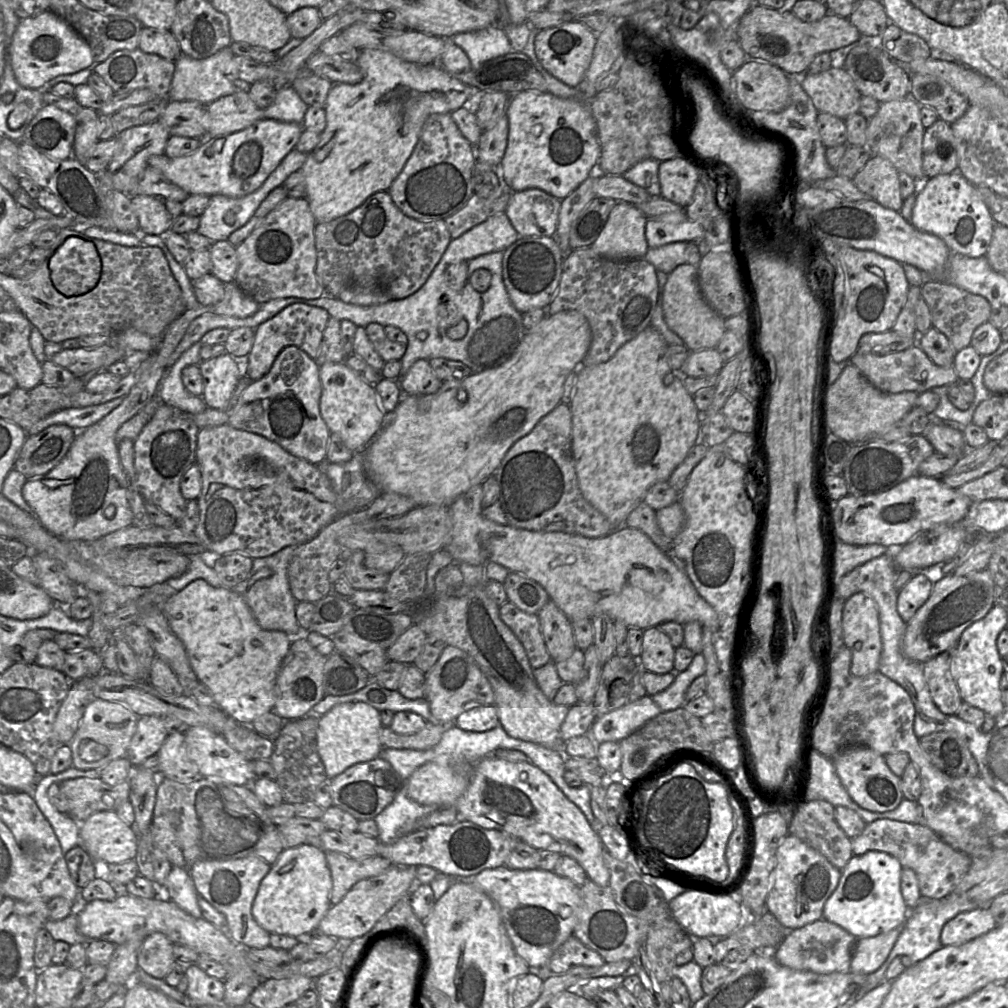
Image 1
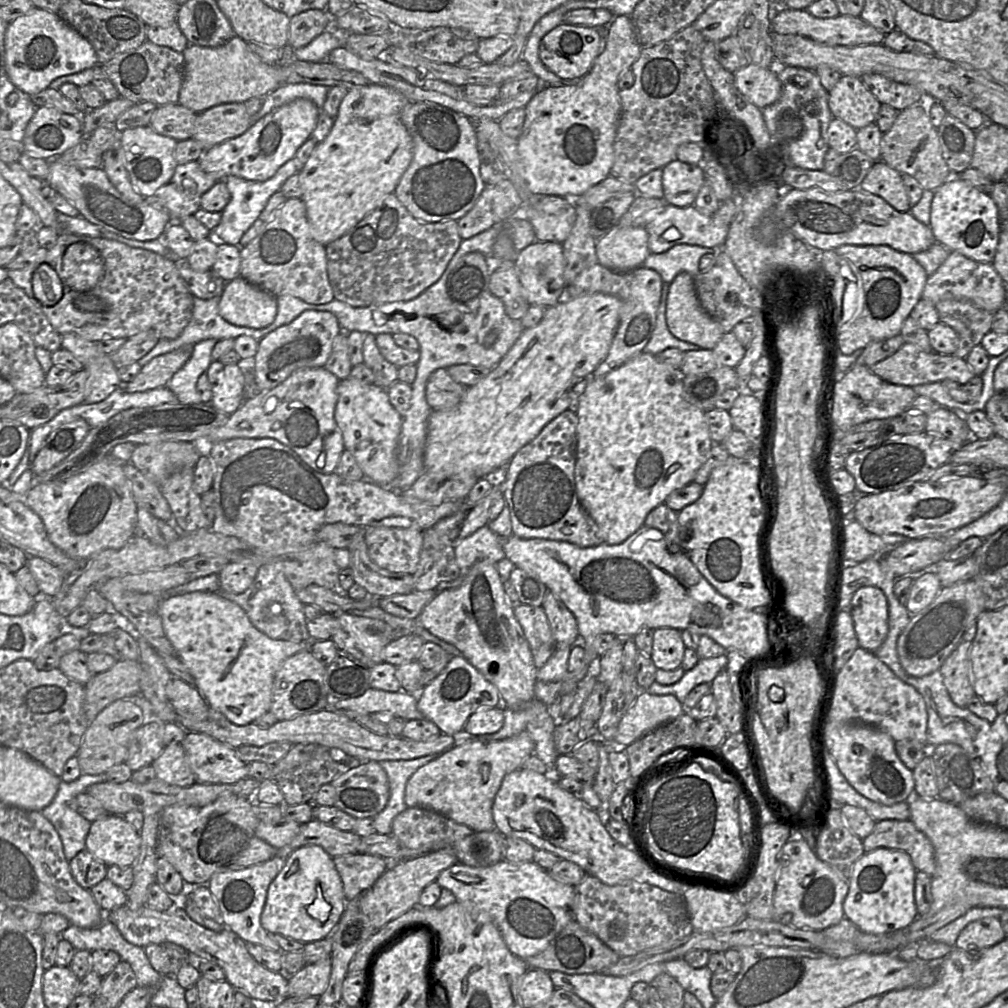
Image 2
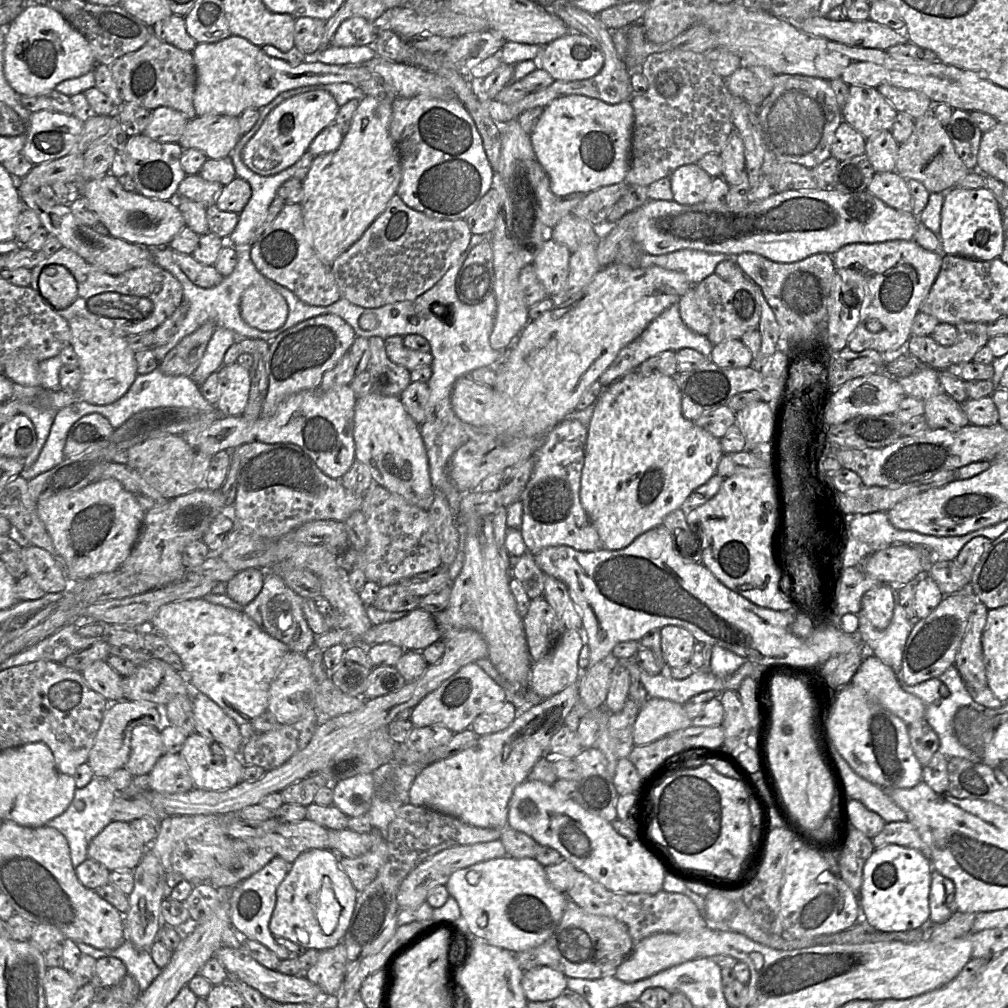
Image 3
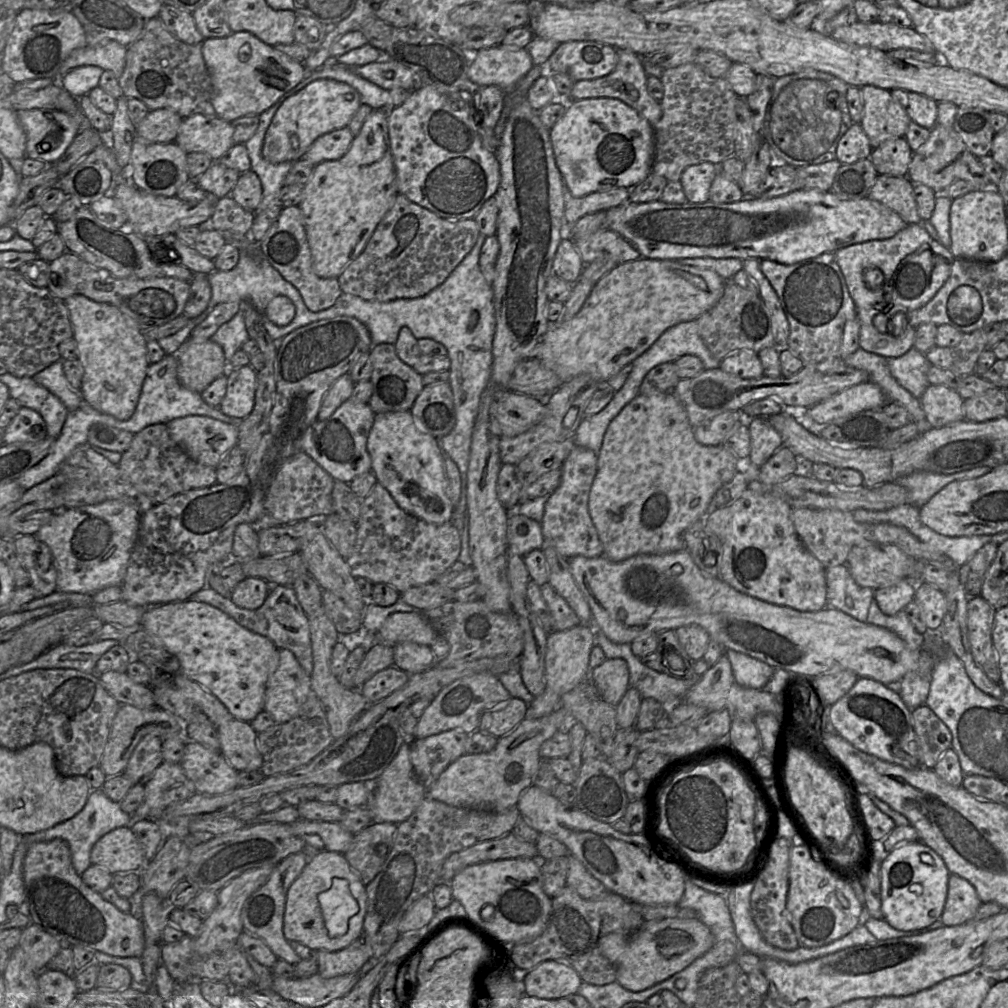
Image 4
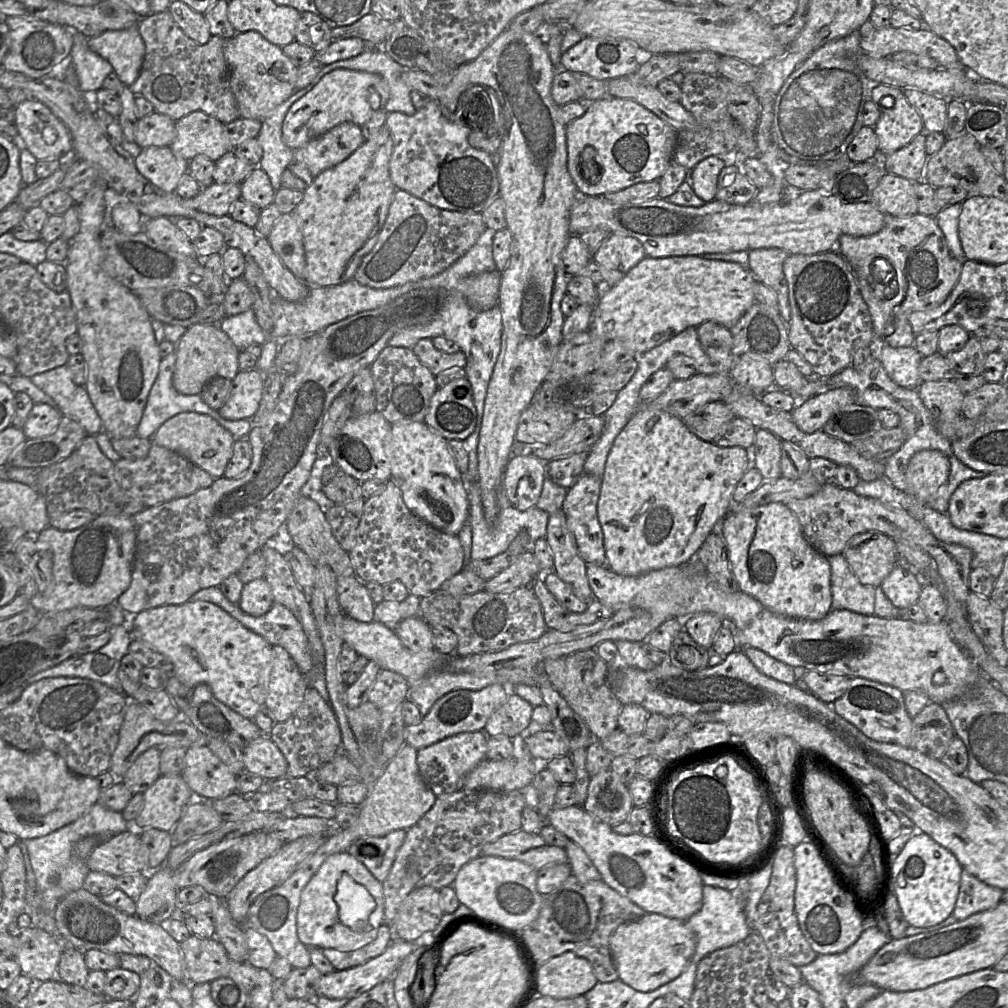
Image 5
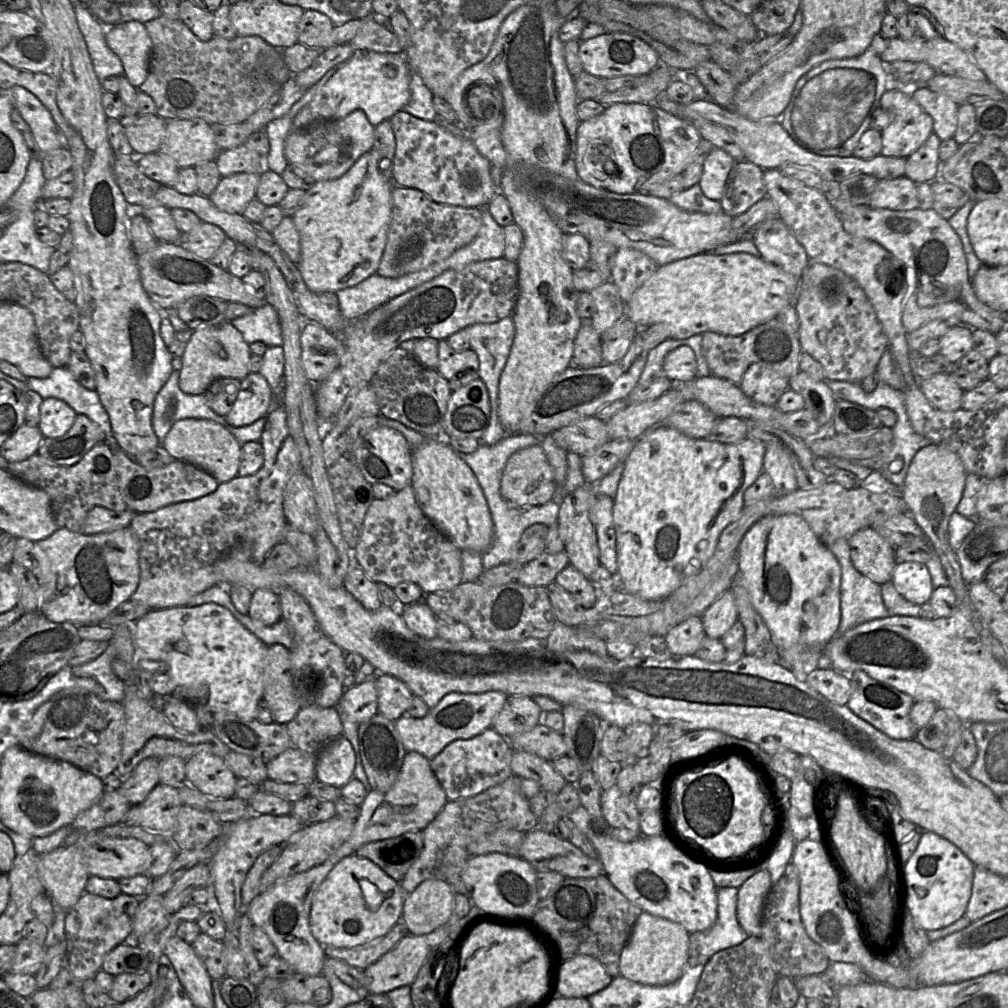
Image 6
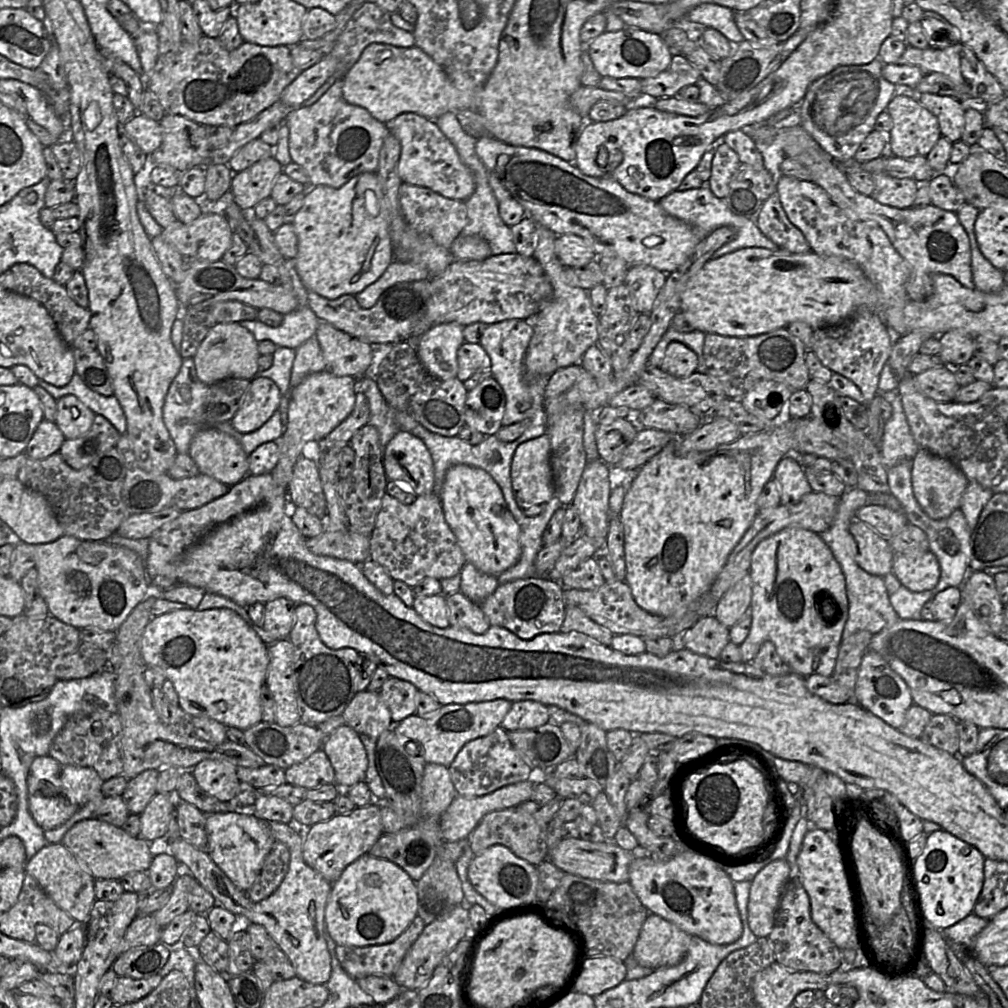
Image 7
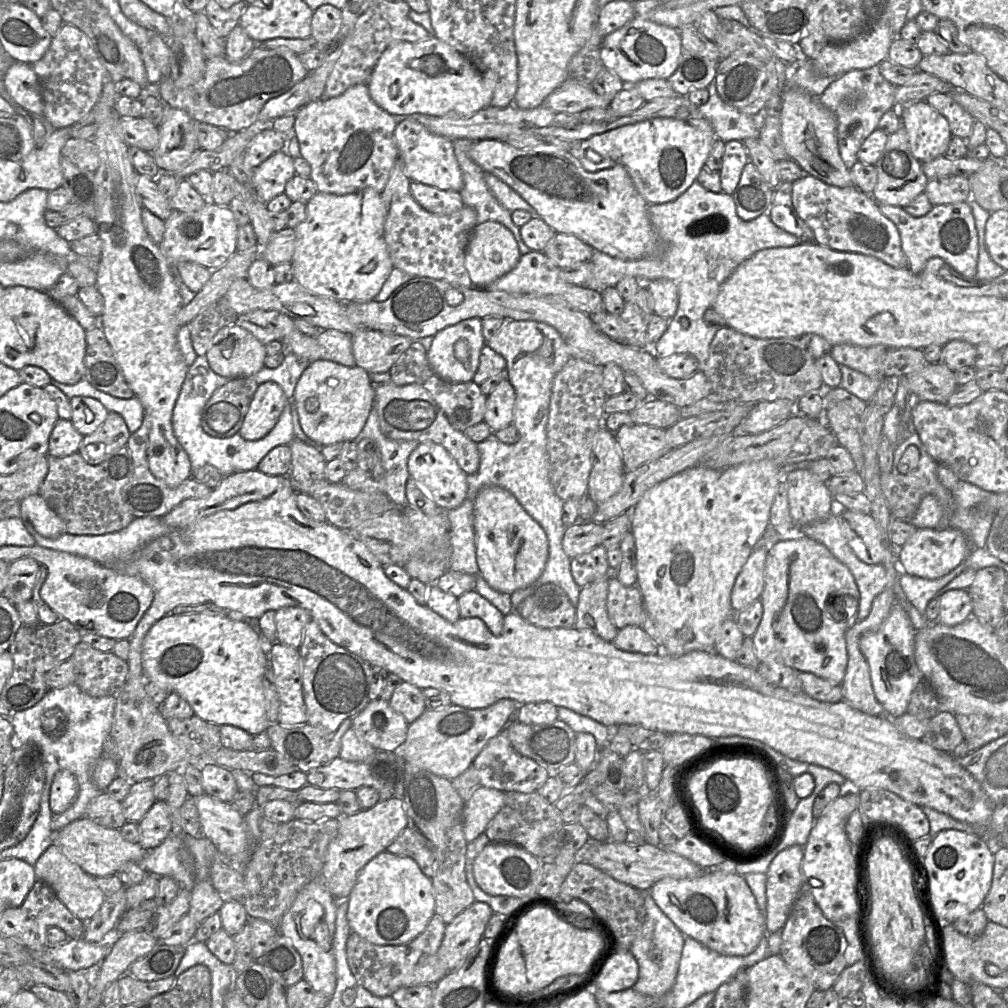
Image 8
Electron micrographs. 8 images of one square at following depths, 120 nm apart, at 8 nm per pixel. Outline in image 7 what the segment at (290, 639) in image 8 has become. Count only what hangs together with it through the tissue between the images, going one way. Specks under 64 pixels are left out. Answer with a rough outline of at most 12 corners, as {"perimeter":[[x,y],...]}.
{"perimeter":[[286,598],[266,602],[262,628],[287,639],[296,605]]}

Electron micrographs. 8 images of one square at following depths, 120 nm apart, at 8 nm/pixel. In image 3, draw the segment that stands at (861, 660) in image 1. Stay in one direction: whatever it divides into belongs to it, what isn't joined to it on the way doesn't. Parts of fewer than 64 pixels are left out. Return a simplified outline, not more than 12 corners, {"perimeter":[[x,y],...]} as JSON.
{"perimeter":[[889,585],[863,595],[859,614],[877,630],[893,618],[895,590]]}

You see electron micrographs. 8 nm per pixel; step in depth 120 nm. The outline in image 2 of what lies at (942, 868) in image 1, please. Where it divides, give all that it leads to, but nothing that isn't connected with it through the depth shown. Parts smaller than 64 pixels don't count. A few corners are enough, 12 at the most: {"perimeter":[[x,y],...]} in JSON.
{"perimeter":[[883,820],[862,840],[905,852],[917,871],[936,872],[930,840],[910,820]]}

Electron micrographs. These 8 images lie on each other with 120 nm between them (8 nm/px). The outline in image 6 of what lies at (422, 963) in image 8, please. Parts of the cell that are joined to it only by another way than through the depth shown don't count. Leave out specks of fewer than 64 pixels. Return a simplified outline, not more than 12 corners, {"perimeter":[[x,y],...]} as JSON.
{"perimeter":[[400,920],[382,938],[352,948],[324,946],[328,957],[365,969],[407,933]]}

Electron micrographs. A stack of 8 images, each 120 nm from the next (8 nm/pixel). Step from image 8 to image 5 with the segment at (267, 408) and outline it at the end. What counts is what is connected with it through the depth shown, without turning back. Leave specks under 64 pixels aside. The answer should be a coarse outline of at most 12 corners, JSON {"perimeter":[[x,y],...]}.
{"perimeter":[[239,371],[225,404],[227,420],[252,419],[263,395],[263,374]]}

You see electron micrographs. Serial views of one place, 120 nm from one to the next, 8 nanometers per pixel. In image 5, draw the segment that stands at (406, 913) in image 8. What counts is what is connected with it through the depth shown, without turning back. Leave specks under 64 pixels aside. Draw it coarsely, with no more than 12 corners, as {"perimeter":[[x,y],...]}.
{"perimeter":[[332,854],[301,892],[307,947],[357,949],[384,923],[382,882]]}

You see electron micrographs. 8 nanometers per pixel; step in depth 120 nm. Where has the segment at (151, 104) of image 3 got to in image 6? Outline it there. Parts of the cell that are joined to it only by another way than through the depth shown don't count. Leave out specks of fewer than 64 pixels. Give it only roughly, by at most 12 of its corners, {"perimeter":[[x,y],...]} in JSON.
{"perimeter":[[163,14],[137,89],[167,121],[245,122],[293,75],[259,36]]}

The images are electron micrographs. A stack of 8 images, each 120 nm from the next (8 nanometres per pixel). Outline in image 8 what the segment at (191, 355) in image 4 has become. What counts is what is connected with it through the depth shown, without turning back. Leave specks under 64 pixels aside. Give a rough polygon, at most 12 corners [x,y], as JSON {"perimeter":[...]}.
{"perimeter":[[235,323],[205,355],[216,374],[246,378],[264,367],[264,346]]}

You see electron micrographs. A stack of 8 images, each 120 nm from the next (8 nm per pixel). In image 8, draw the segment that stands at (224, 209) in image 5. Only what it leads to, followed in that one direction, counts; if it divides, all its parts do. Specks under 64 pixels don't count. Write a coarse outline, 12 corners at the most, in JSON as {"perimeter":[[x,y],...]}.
{"perimeter":[[274,153],[253,170],[257,197],[268,203],[295,175],[294,159]]}

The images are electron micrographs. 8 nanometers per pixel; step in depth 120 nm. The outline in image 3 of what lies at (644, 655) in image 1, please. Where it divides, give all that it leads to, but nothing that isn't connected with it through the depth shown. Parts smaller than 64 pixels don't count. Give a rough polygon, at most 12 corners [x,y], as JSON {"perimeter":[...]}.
{"perimeter":[[667,625],[660,634],[667,667],[688,664],[691,632]]}

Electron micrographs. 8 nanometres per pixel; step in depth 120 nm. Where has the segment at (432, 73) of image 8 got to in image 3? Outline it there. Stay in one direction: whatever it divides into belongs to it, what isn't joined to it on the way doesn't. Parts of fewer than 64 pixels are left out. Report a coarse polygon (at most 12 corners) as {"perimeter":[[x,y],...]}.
{"perimeter":[[324,90],[278,104],[241,158],[261,176],[294,165],[335,122]]}

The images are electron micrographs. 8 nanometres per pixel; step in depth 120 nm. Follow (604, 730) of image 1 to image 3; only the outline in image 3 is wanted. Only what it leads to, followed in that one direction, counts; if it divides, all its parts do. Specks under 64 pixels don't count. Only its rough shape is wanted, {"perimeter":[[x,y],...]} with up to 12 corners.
{"perimeter":[[649,698],[633,728],[644,745],[692,725],[683,705]]}

